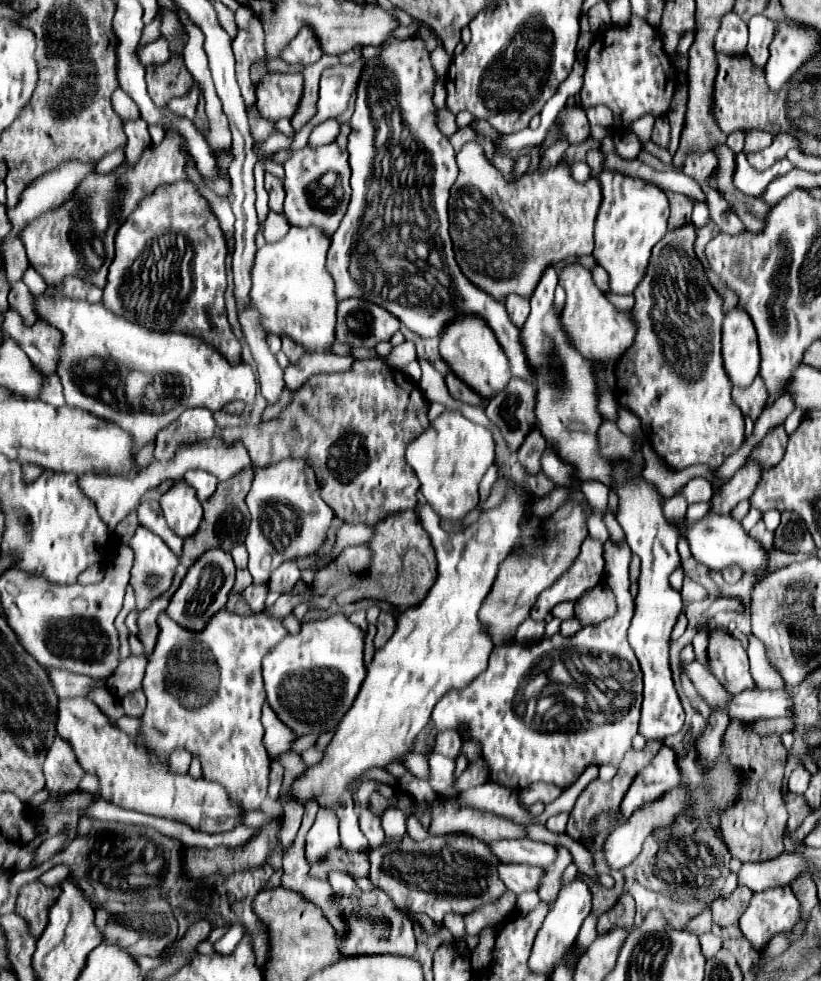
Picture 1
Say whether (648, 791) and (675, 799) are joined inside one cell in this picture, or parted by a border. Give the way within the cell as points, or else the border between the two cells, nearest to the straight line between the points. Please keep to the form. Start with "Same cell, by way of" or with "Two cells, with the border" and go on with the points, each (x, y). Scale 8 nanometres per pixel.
Two cells, with the border (623, 821), (627, 820), (628, 816), (631, 816), (635, 811), (645, 807), (645, 805), (660, 799), (660, 796), (663, 796), (667, 791), (680, 786)

